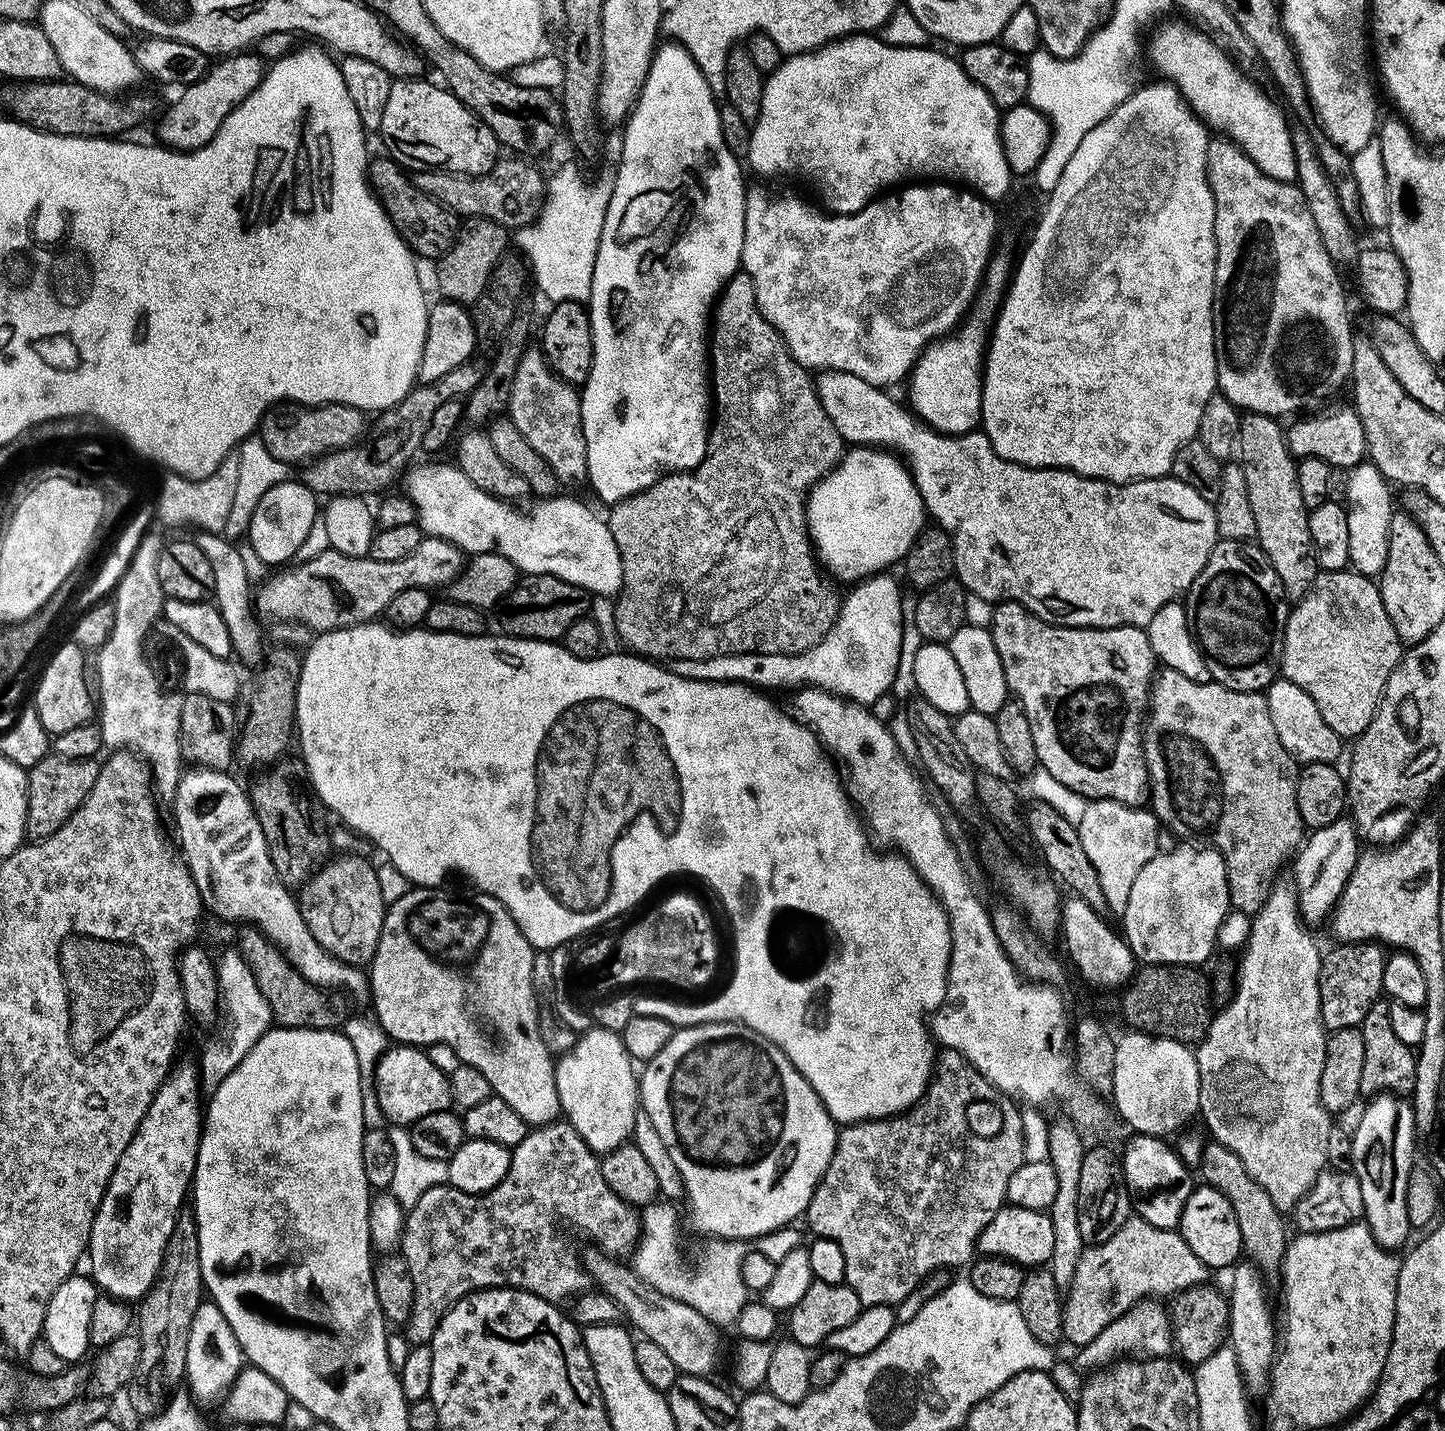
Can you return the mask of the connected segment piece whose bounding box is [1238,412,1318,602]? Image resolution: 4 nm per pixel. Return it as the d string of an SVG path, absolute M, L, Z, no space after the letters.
M1257 412L1245 415L1240 421L1238 463L1246 474L1246 494L1250 494L1250 510L1254 510L1255 543L1266 554L1270 566L1274 566L1285 596L1295 602L1310 590L1318 565L1310 538L1310 510L1302 502L1302 490L1298 487L1298 460L1288 448L1288 438L1280 424L1279 419Z

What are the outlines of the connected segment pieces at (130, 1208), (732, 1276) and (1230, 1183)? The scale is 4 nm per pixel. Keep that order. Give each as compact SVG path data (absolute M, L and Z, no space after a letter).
M177 1063L150 1102L150 1110L146 1110L130 1146L126 1146L122 1158L118 1158L118 1166L96 1211L86 1253L87 1259L92 1259L90 1276L101 1293L121 1302L139 1302L152 1288L162 1266L166 1242L170 1242L176 1219L185 1207L192 1187L192 1175L196 1172L202 1131L200 1092L202 1081L199 1067L195 1063Z
M657 1202L648 1204L642 1209L640 1222L640 1243L636 1245L636 1251L631 1257L631 1267L636 1269L638 1275L654 1290L674 1298L678 1302L686 1302L686 1306L694 1307L698 1314L702 1314L717 1326L735 1325L738 1314L742 1314L744 1305L748 1302L748 1291L741 1276L741 1266L748 1253L748 1244L744 1240L725 1240L723 1238L709 1239L709 1244L700 1252L700 1257L693 1262L692 1268L684 1264L680 1257L680 1236L674 1229L668 1228L672 1224L673 1205L668 1202Z
M1213 1140L1204 1145L1198 1172L1203 1176L1203 1183L1218 1189L1229 1199L1230 1206L1237 1215L1238 1230L1242 1233L1245 1257L1263 1273L1279 1271L1283 1267L1288 1233L1286 1234L1282 1220L1283 1213L1274 1206L1270 1194L1250 1177L1249 1171L1242 1165L1242 1160L1232 1150Z

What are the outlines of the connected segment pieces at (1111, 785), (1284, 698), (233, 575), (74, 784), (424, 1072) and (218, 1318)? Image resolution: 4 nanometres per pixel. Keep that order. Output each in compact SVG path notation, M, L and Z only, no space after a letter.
M1013 600L999 601L992 609L992 622L990 631L994 638L994 647L998 649L998 658L1002 658L1002 670L1006 670L1006 682L1008 683L1008 691L1016 699L1021 706L1023 706L1024 713L1026 714L1027 721L1030 722L1030 732L1034 739L1034 748L1036 754L1036 763L1039 767L1044 768L1050 774L1054 774L1054 778L1058 778L1058 782L1062 782L1062 786L1070 786L1070 790L1074 790L1078 794L1082 794L1085 800L1091 802L1094 800L1113 800L1114 802L1122 802L1131 808L1139 808L1149 799L1150 793L1148 790L1148 767L1144 761L1144 741L1143 741L1143 721L1148 709L1148 697L1152 691L1152 681L1158 671L1158 661L1154 650L1150 646L1150 638L1147 631L1143 627L1135 624L1123 624L1122 626L1114 626L1113 628L1064 628L1061 624L1051 624L1042 618L1038 618L1030 610L1026 610L1026 606L1022 606Z
M1277 678L1266 689L1270 718L1274 730L1278 733L1287 752L1295 757L1300 764L1331 764L1337 763L1342 754L1343 737L1330 729L1325 718L1318 711L1314 698L1302 690L1302 686L1294 686L1294 682Z
M197 531L194 536L196 545L206 555L210 566L213 567L215 580L214 604L218 607L224 624L228 628L233 653L237 657L240 656L246 663L255 665L261 661L264 649L262 650L262 634L259 628L261 625L253 610L253 597L252 600L250 598L252 580L246 572L240 548L224 538L226 537L221 533L202 531Z
M49 754L32 768L28 773L28 830L29 841L45 840L54 830L58 830L82 806L86 794L98 782L100 764L95 759L67 760L55 754Z
M389 1046L376 1064L374 1095L389 1125L411 1126L426 1114L447 1112L453 1107L449 1073L438 1070L420 1046Z
M200 1303L194 1310L194 1322L190 1322L190 1342L186 1342L186 1384L191 1395L201 1405L223 1401L241 1367L240 1343L234 1338L234 1330L230 1330L230 1322L226 1322L226 1314L216 1304Z

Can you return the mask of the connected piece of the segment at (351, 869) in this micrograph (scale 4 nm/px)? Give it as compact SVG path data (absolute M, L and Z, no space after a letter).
M360 856L329 858L299 889L299 908L310 934L342 963L371 965L374 950L378 950L386 905L378 886L376 867Z

